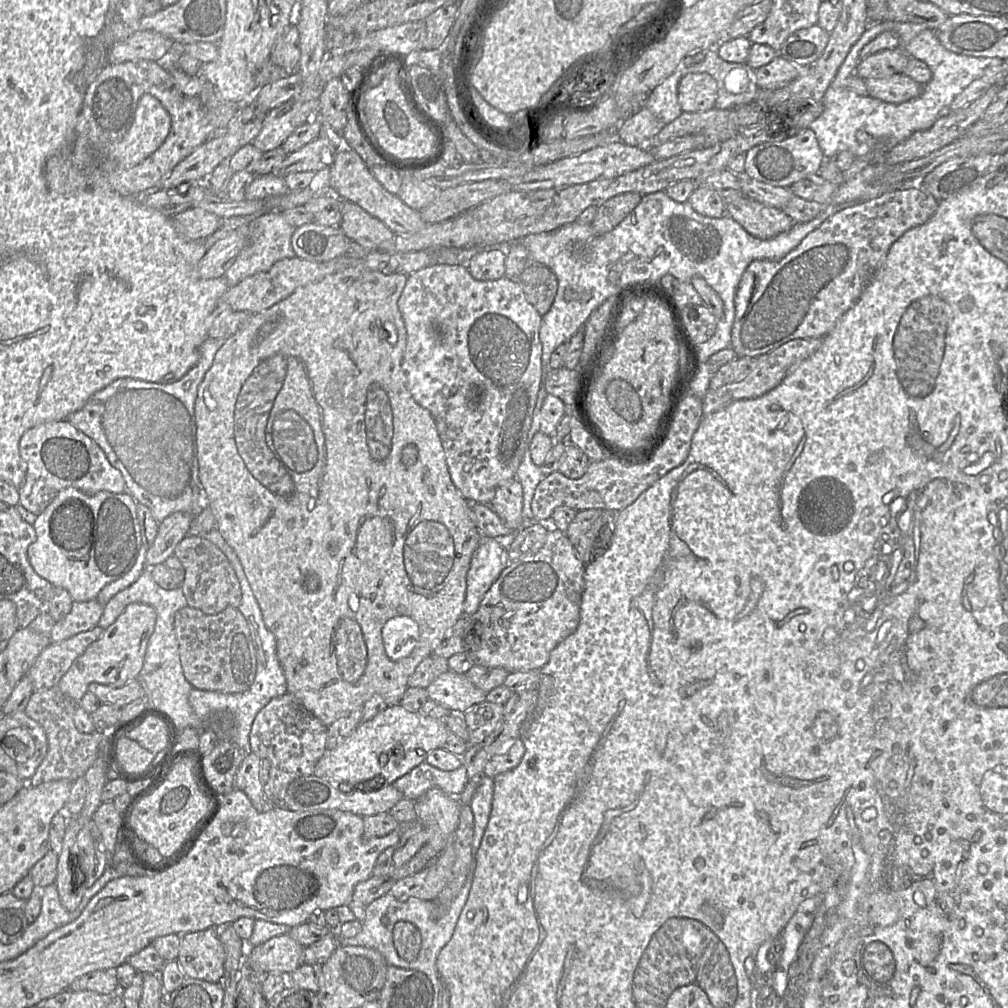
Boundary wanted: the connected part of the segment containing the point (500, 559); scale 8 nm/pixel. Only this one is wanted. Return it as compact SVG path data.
M483 537L473 554L467 573L464 615L473 616L480 603L509 563L505 540Z

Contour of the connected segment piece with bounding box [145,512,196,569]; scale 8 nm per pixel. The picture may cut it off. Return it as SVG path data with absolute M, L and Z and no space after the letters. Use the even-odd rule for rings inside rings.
M175 512L159 524L156 538L146 552L145 569L164 563L174 554L176 546L188 535L195 517L187 512Z

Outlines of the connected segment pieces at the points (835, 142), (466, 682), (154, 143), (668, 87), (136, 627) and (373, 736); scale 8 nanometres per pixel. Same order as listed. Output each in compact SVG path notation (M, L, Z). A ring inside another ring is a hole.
M887 21L872 24L852 46L839 67L833 81L823 97L823 112L810 125L826 159L836 153L848 150L860 157L866 155L881 138L894 139L898 143L913 133L930 128L948 110L956 96L974 80L1000 65L1002 59L996 57L974 57L947 50L938 40L935 32L912 22ZM883 32L891 32L900 41L901 48L912 58L923 61L932 71L932 79L923 85L920 96L902 103L888 103L871 96L861 96L850 91L844 82L856 75L861 50Z
M446 671L425 688L431 699L451 712L463 712L486 700L487 693L476 687L465 674Z
M144 94L138 102L132 125L113 146L111 158L125 168L138 165L161 146L170 128L167 110L154 96Z
M681 65L659 84L651 93L649 93L645 108L660 119L665 125L673 122L682 114L681 106L678 102L678 85L683 76L688 73L701 72L701 68L697 70L689 70L687 65Z
M130 603L115 622L105 628L102 635L73 662L57 686L73 701L79 702L93 682L121 687L138 679L155 624L156 611L153 607L143 603Z
M395 704L391 706L387 706L383 711L379 712L377 715L375 715L372 719L368 721L361 722L356 729L335 749L332 750L326 750L323 756L319 759L319 761L316 763L314 768L314 775L321 777L323 779L326 779L336 785L341 783L347 783L351 786L355 786L356 784L359 784L364 781L368 781L368 783L365 783L361 786L375 786L378 782L382 782L381 785L378 785L373 790L367 790L368 792L377 791L385 786L385 784L393 784L397 779L404 776L408 772L410 772L414 767L418 766L422 762L426 762L426 757L428 753L436 748L443 748L444 742L447 738L448 733L450 730L447 728L444 721L431 718L431 717L425 717L421 715L419 712L410 712L406 710L404 707L402 707L400 704Z

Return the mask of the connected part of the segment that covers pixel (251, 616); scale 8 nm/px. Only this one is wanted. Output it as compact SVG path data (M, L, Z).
M241 563L232 565L240 584L241 603L237 607L245 617L256 654L256 676L246 692L227 694L219 691L192 688L189 703L195 715L203 721L206 729L212 729L219 740L235 742L245 754L252 752L250 747L250 732L258 712L273 698L287 693L286 678L279 663L276 651L276 638L265 626L259 604L253 594Z

